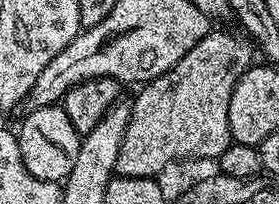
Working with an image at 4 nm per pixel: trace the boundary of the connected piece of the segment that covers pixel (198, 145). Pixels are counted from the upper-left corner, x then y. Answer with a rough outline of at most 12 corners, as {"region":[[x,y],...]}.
{"region":[[212,29],[139,90],[117,176],[230,147],[253,42]]}

